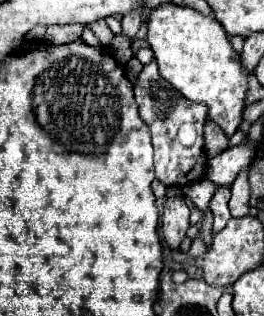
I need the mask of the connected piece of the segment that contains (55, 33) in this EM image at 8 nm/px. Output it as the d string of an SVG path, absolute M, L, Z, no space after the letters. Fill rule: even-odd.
M66 24L66 26L48 26L44 40L46 44L70 44L78 38L82 38L84 24Z

